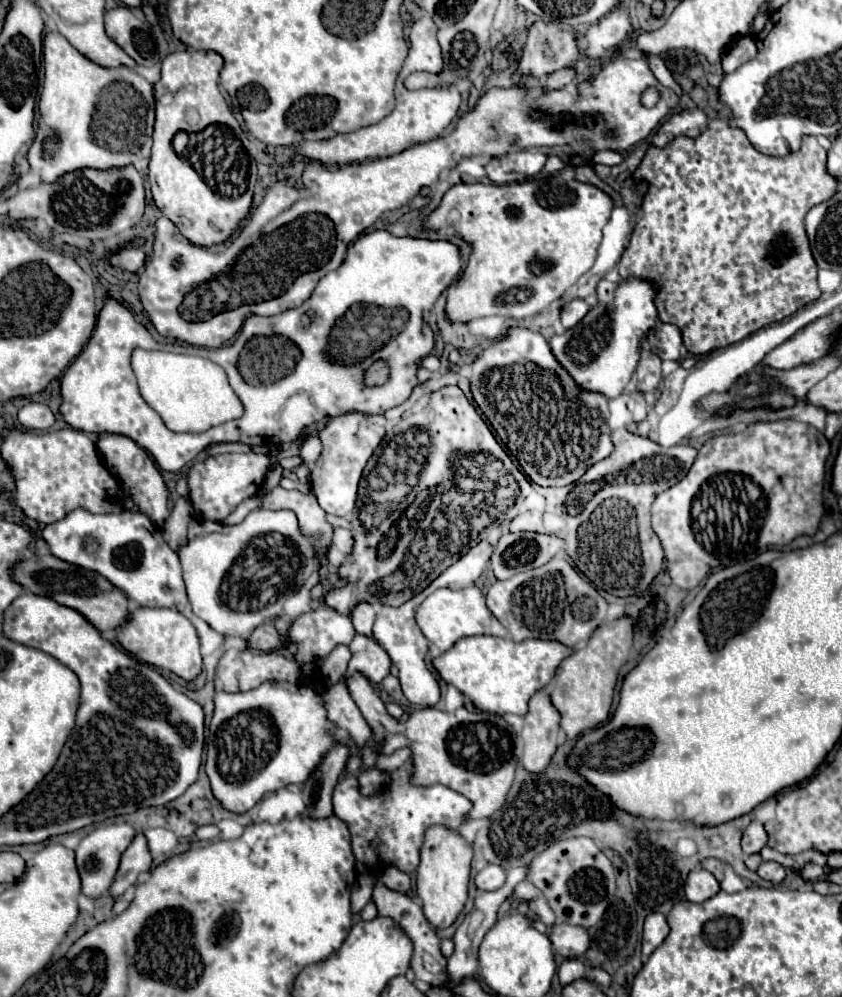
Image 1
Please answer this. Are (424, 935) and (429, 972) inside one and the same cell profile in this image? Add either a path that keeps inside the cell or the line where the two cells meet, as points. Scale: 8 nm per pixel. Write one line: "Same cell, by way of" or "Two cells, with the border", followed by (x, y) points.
Same cell, by way of (436, 954)

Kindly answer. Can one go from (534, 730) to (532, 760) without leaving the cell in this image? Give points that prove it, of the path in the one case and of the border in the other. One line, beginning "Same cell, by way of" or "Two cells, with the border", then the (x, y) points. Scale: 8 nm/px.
Same cell, by way of (535, 745)

